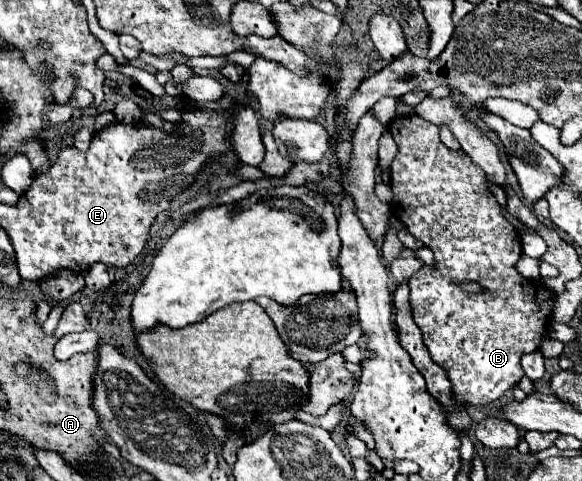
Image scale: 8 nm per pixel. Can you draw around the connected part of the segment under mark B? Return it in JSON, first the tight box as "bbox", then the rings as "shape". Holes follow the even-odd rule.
{"bbox":[388,113,554,405],"shape":[[[416,113],[408,117],[394,117],[388,123],[388,131],[398,145],[398,153],[390,167],[390,187],[394,193],[390,213],[434,253],[436,261],[434,267],[424,265],[408,281],[414,323],[422,331],[422,339],[432,361],[448,373],[454,397],[464,399],[470,405],[488,405],[500,399],[524,377],[520,357],[540,349],[554,309],[554,291],[550,291],[542,281],[530,281],[518,273],[516,263],[522,255],[520,235],[502,215],[502,207],[488,189],[490,181],[486,173],[476,167],[462,149],[448,149],[438,139],[438,127]],[[464,281],[476,281],[484,293],[462,291],[460,283]]]}

